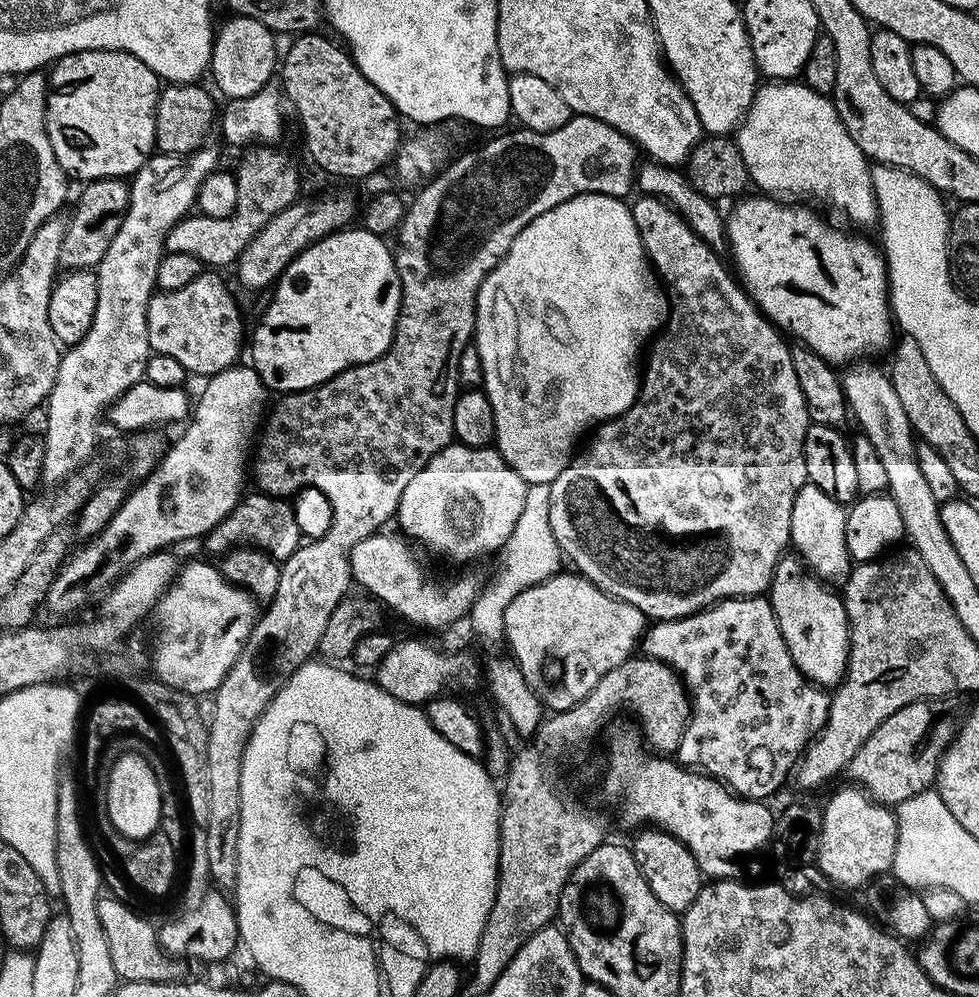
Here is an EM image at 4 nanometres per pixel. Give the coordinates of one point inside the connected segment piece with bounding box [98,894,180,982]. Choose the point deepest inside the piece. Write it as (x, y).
(134, 942)

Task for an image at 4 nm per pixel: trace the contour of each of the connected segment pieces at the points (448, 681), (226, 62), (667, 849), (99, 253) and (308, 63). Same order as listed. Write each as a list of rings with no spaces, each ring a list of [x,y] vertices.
[[[399,640],[393,643],[390,654],[374,670],[374,683],[386,694],[417,706],[427,705],[428,701],[447,693],[448,688],[472,688],[482,680],[482,664],[468,652],[443,652],[424,640]]]
[[[233,15],[213,37],[209,75],[225,99],[244,98],[261,90],[275,75],[278,68],[275,33],[268,27],[248,24],[244,16]]]
[[[651,826],[637,831],[633,836],[636,837],[630,840],[630,847],[634,862],[638,862],[646,878],[646,886],[650,886],[654,898],[658,898],[662,906],[677,914],[683,914],[690,906],[694,906],[694,898],[698,898],[698,894],[704,889],[706,877],[688,847],[678,842],[678,838],[674,838],[669,832]]]
[[[123,179],[93,180],[81,188],[84,189],[81,190],[72,213],[66,216],[62,250],[58,250],[58,262],[64,270],[95,270],[102,262],[106,250],[110,250],[110,242],[114,242],[114,234],[118,234],[128,213],[129,185]]]
[[[320,34],[297,35],[288,53],[283,53],[278,68],[279,79],[284,79],[282,92],[300,119],[313,162],[332,176],[360,182],[364,176],[381,171],[399,152],[401,121],[386,94],[358,70],[351,55],[341,45],[340,49],[335,39],[316,35]]]

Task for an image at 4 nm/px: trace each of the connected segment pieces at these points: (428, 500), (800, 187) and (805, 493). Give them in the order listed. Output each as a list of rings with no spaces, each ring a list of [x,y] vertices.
[[[458,442],[443,448],[410,478],[410,486],[402,490],[402,502],[398,502],[394,520],[400,523],[399,531],[417,545],[425,544],[430,551],[452,560],[476,560],[503,548],[514,530],[514,522],[522,515],[522,506],[526,506],[528,486],[522,474],[510,467],[495,447],[472,448]]]
[[[768,82],[765,85],[765,88],[764,85],[757,87],[752,105],[734,133],[742,162],[746,162],[749,181],[753,185],[757,184],[761,193],[773,198],[825,204],[841,212],[852,224],[875,225],[878,213],[870,161],[862,154],[862,150],[858,150],[846,126],[842,126],[842,118],[838,118],[838,110],[832,105],[831,99],[803,82]]]
[[[806,483],[798,490],[798,498],[794,498],[794,511],[790,513],[790,544],[795,555],[804,561],[813,576],[829,586],[843,585],[854,567],[846,544],[848,511],[845,505],[834,501],[818,486]]]

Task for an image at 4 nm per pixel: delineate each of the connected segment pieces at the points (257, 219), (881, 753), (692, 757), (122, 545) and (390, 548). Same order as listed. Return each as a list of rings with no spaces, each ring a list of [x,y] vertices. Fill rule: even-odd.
[[[252,146],[244,153],[241,158],[240,165],[234,168],[236,185],[238,186],[238,202],[234,206],[234,210],[226,218],[210,218],[203,214],[189,214],[183,220],[179,220],[175,226],[168,231],[168,237],[164,240],[165,252],[173,252],[174,254],[194,254],[194,258],[198,258],[201,265],[207,266],[212,270],[224,270],[227,266],[235,265],[240,259],[242,250],[246,250],[246,246],[250,246],[250,242],[258,234],[258,230],[262,230],[262,226],[266,226],[266,222],[270,222],[270,218],[274,218],[274,214],[282,214],[282,210],[286,210],[286,206],[296,203],[300,192],[300,172],[296,169],[296,164],[284,152],[279,152],[276,146]]]
[[[959,695],[942,696],[930,700],[910,702],[895,714],[890,714],[866,742],[850,758],[846,769],[849,781],[863,787],[878,804],[897,806],[916,794],[931,789],[945,750],[952,745],[952,737],[962,723]]]
[[[764,596],[721,600],[720,603],[712,605],[711,608],[704,608],[701,612],[695,612],[677,620],[662,620],[653,623],[644,633],[642,652],[647,659],[661,660],[662,663],[669,664],[679,674],[680,679],[684,681],[685,688],[688,689],[692,714],[688,718],[688,725],[682,734],[680,745],[676,747],[675,759],[683,767],[699,770],[705,776],[711,776],[713,780],[719,780],[721,784],[727,786],[735,795],[743,799],[767,801],[769,799],[767,796],[774,795],[787,780],[790,780],[796,765],[800,763],[804,749],[820,735],[821,729],[825,726],[826,718],[829,716],[831,695],[819,685],[806,679],[798,670],[790,656],[785,639],[782,638],[781,628],[776,621],[772,605],[768,603]]]
[[[233,366],[222,370],[218,374],[207,377],[204,389],[200,392],[200,397],[195,397],[194,407],[190,412],[190,419],[187,421],[184,433],[177,438],[176,441],[171,441],[170,447],[165,451],[164,455],[160,457],[160,462],[157,464],[156,469],[150,475],[143,477],[139,481],[140,484],[129,491],[128,497],[122,502],[122,506],[114,514],[114,518],[110,518],[110,522],[102,531],[99,532],[96,536],[91,537],[87,541],[88,544],[85,548],[77,547],[75,551],[69,555],[68,559],[64,561],[60,573],[54,578],[54,582],[50,586],[48,591],[48,598],[46,601],[46,608],[49,608],[56,616],[68,616],[71,612],[76,612],[79,608],[84,608],[87,606],[91,600],[99,601],[101,597],[107,593],[108,589],[124,575],[125,572],[129,572],[132,569],[133,564],[142,559],[143,556],[149,556],[155,552],[162,552],[168,549],[171,549],[173,546],[171,544],[180,544],[183,540],[196,540],[199,538],[207,537],[208,533],[213,532],[218,525],[229,516],[232,511],[236,508],[237,504],[240,503],[242,499],[242,493],[245,491],[244,488],[244,472],[246,476],[246,469],[250,464],[250,449],[253,447],[254,441],[258,436],[258,429],[261,427],[262,421],[266,416],[266,404],[264,408],[264,399],[267,396],[270,396],[269,389],[265,388],[260,373],[256,371],[255,367],[247,366],[248,368],[240,368],[241,366]]]
[[[381,530],[376,535],[358,542],[352,548],[348,561],[352,567],[352,578],[357,585],[361,584],[363,591],[371,599],[379,602],[385,609],[393,608],[400,616],[405,616],[412,624],[420,628],[448,628],[460,619],[467,617],[472,611],[472,603],[480,594],[482,580],[476,576],[456,576],[453,580],[431,580],[424,573],[420,560],[416,557],[417,549],[403,535],[395,531]]]

